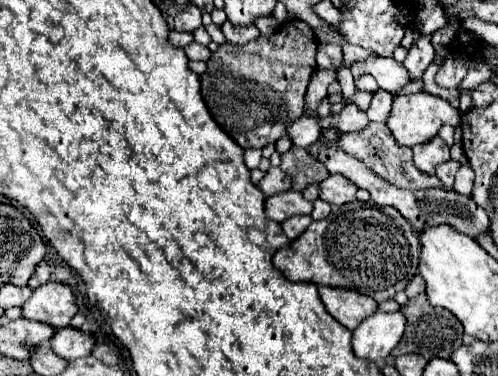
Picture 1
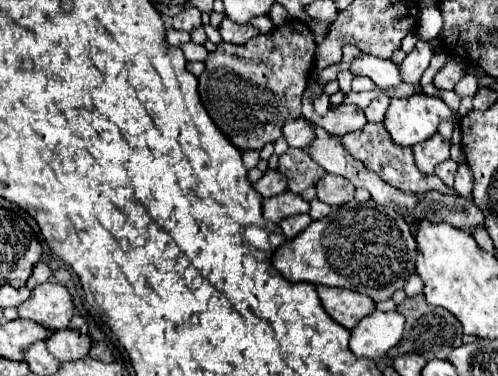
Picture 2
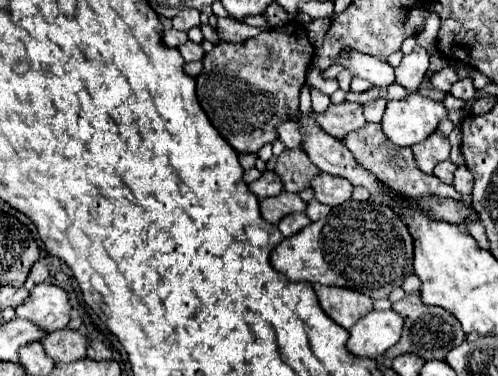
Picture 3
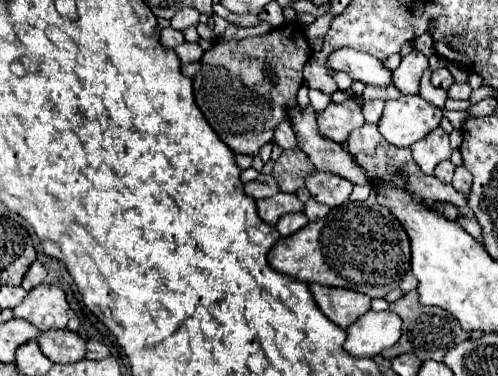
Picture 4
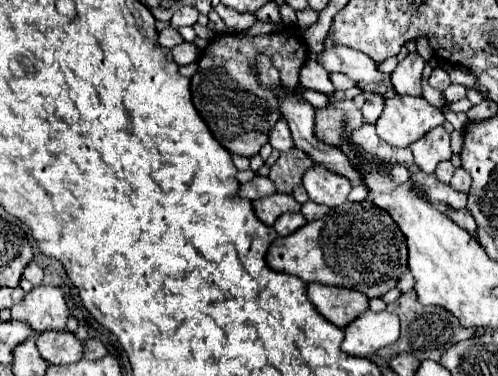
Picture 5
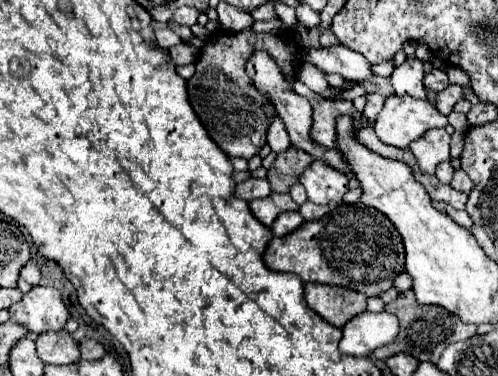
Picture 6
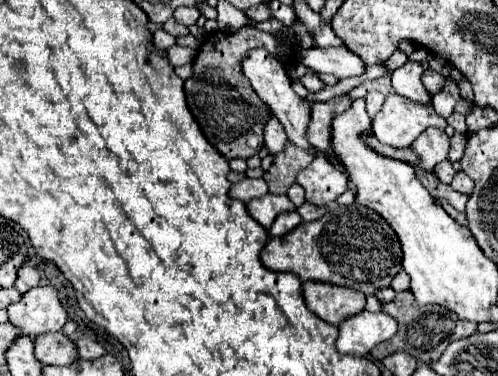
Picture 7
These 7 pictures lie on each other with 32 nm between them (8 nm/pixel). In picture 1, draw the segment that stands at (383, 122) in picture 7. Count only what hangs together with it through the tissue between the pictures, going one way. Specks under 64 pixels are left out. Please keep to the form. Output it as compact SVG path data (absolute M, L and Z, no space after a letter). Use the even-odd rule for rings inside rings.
M418 92L412 96L396 96L392 100L392 112L388 116L386 126L390 128L394 140L400 146L416 146L416 144L424 144L428 140L432 140L432 136L438 134L442 124L452 124L458 126L460 124L460 112L456 108L452 108L446 100L426 94L426 92Z

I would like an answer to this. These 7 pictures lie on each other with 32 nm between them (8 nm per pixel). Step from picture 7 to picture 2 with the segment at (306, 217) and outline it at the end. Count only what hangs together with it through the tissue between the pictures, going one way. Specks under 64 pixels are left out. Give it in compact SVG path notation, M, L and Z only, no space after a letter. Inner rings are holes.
M312 200L310 202L310 212L308 212L308 216L312 218L312 220L320 220L320 218L324 218L324 216L328 216L330 214L330 206L328 204L324 204L324 202L320 202L320 200Z

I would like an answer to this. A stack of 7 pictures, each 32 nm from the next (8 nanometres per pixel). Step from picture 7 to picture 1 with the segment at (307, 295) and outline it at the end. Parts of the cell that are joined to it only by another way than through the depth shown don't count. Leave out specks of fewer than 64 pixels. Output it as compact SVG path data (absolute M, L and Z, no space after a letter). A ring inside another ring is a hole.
M318 286L318 294L328 314L332 314L332 318L336 318L348 330L356 328L356 324L360 324L364 318L368 318L378 308L378 304L372 298L352 292L352 290Z

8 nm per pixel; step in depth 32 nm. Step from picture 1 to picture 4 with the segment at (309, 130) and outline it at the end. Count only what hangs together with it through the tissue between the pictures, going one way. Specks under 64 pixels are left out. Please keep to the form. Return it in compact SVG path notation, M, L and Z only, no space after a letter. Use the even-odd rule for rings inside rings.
M284 120L284 122L280 122L280 124L276 126L276 132L274 132L272 144L280 146L282 150L296 148L296 136L294 136L294 130L292 130L292 126L290 126L288 120Z

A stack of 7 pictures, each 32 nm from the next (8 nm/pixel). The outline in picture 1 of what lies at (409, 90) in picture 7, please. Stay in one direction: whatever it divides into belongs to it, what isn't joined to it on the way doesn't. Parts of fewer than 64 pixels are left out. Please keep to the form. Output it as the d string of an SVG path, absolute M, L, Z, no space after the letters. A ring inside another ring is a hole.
M420 36L420 38L414 42L414 46L410 48L406 60L402 62L404 68L408 70L408 76L412 76L412 82L418 80L418 78L424 74L424 70L426 70L428 64L432 62L434 54L436 54L436 52L434 52L428 36Z

